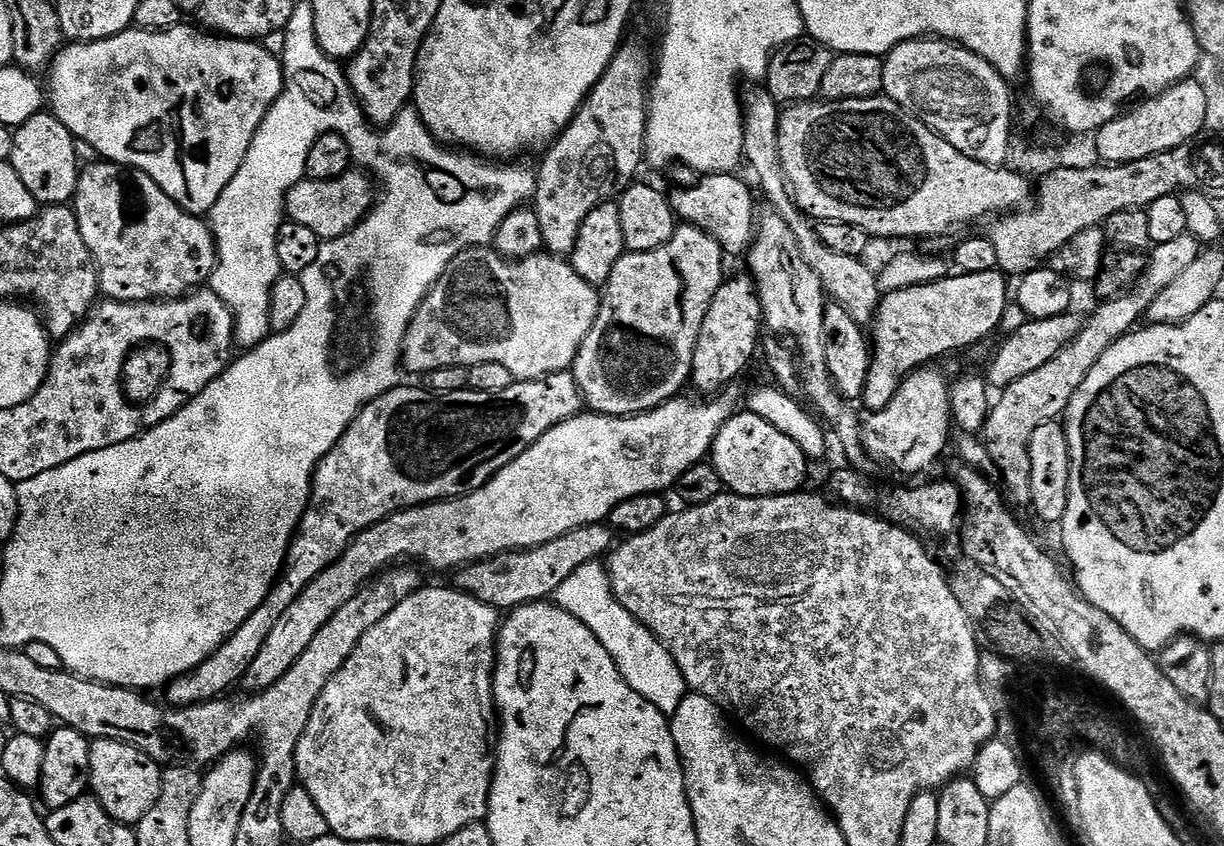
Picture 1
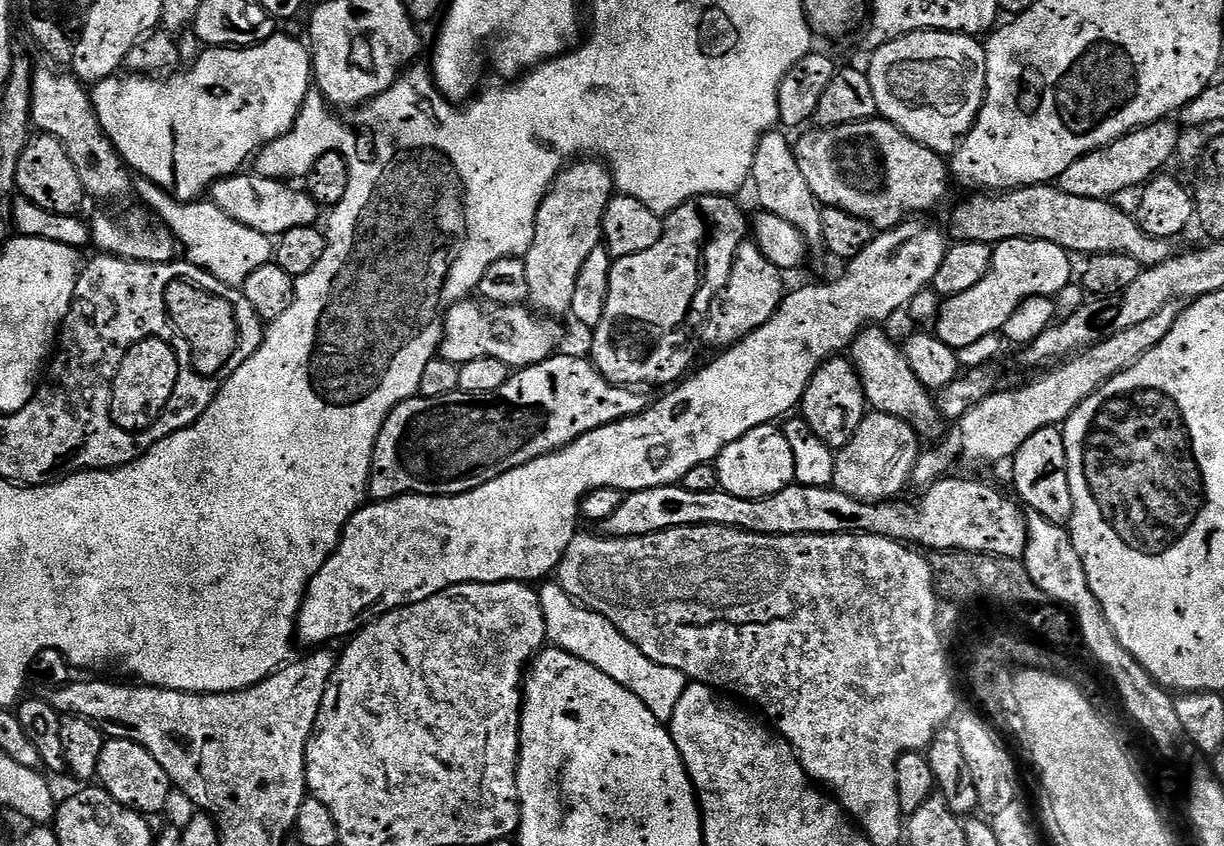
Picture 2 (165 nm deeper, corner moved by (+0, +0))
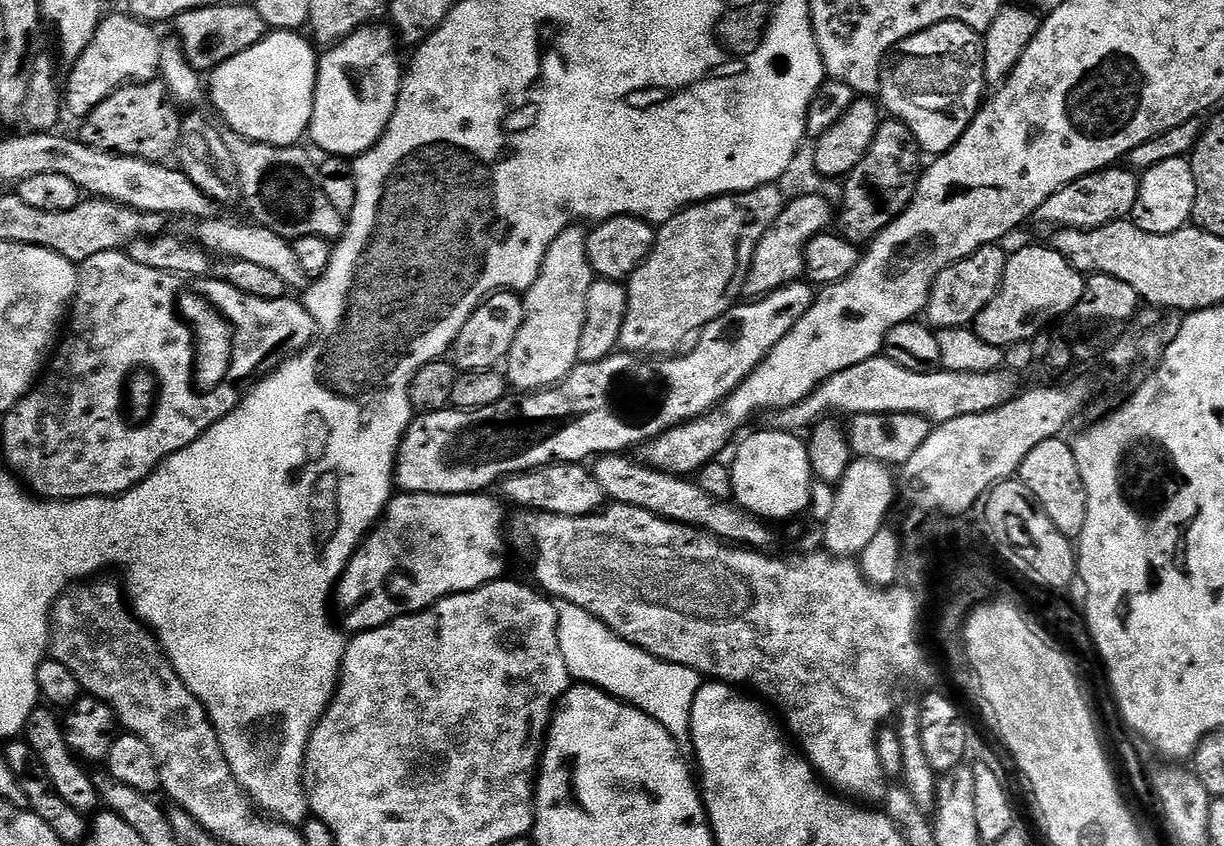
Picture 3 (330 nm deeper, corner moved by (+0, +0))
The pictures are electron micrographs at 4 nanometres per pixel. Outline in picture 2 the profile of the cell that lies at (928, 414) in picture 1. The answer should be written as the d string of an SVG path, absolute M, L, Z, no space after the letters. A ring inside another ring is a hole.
M869 411L864 417L862 426L858 426L854 438L850 438L848 445L836 452L836 479L834 487L839 492L845 492L859 500L883 502L899 497L903 493L900 491L906 486L909 487L912 471L922 451L920 443L922 443L922 440L916 429L911 424L907 424L902 418Z

